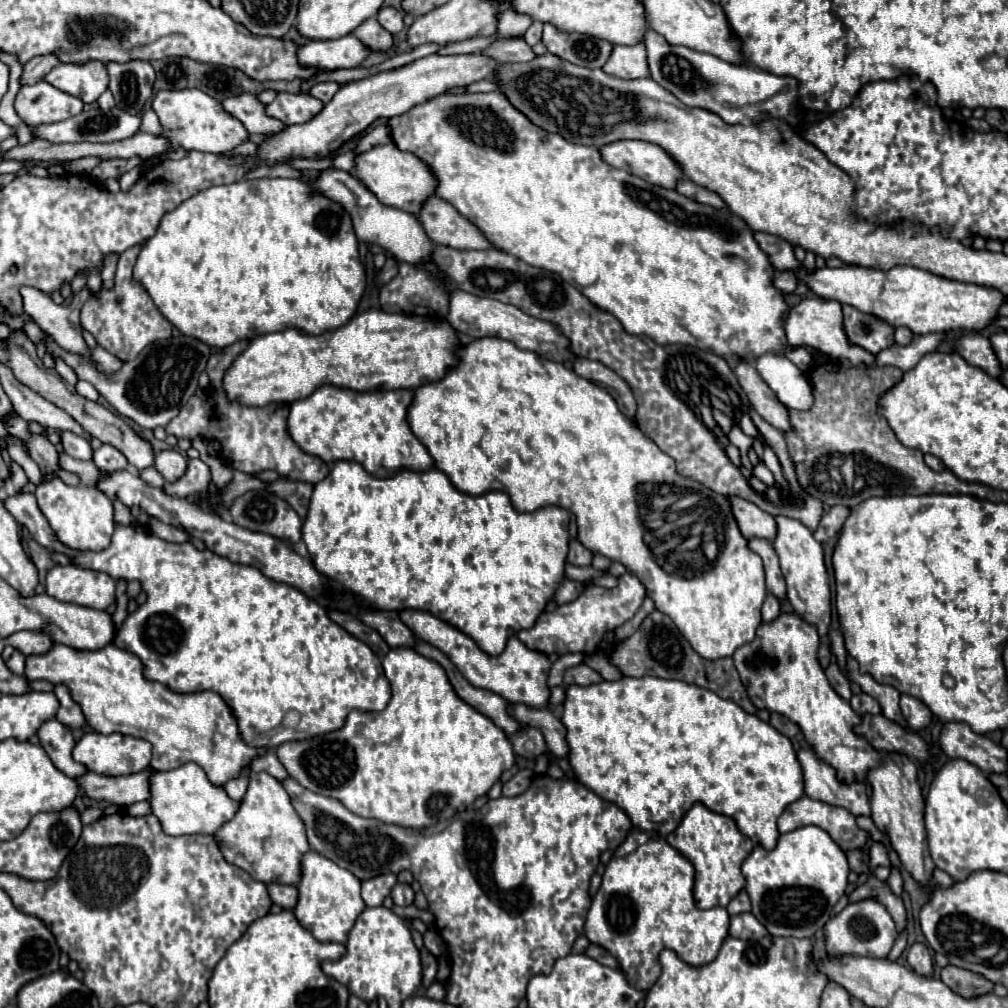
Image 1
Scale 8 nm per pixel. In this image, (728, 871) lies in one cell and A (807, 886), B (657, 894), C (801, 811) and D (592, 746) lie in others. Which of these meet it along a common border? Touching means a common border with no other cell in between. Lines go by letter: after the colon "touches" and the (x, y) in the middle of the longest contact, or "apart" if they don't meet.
A: touches (741, 867)
B: touches (694, 877)
C: apart
D: touches (718, 813)

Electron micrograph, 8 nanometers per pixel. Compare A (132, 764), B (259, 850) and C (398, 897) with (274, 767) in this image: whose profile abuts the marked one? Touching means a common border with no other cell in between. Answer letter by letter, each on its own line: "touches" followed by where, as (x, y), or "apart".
A: apart
B: touches (267, 773)
C: apart

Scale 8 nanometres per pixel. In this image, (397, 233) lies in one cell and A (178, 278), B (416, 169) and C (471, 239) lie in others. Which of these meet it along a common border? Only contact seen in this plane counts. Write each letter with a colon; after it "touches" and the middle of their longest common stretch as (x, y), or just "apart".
A: touches (340, 205)
B: touches (381, 201)
C: touches (426, 234)

